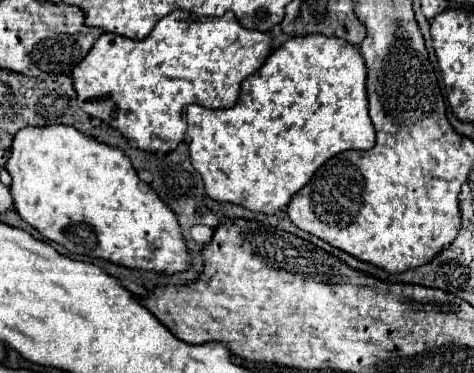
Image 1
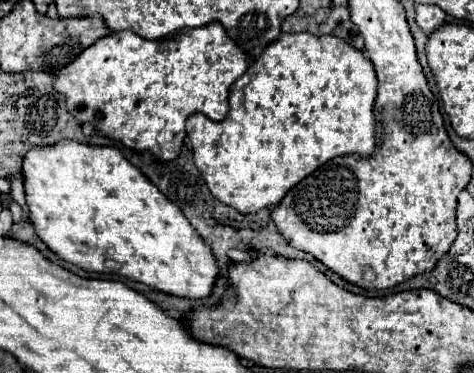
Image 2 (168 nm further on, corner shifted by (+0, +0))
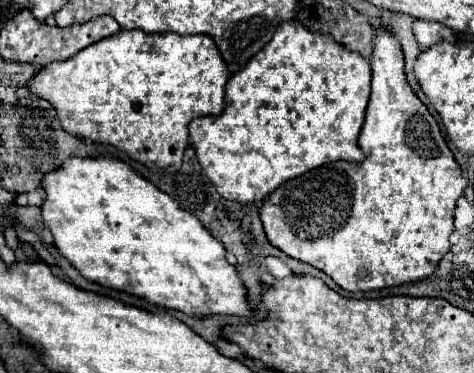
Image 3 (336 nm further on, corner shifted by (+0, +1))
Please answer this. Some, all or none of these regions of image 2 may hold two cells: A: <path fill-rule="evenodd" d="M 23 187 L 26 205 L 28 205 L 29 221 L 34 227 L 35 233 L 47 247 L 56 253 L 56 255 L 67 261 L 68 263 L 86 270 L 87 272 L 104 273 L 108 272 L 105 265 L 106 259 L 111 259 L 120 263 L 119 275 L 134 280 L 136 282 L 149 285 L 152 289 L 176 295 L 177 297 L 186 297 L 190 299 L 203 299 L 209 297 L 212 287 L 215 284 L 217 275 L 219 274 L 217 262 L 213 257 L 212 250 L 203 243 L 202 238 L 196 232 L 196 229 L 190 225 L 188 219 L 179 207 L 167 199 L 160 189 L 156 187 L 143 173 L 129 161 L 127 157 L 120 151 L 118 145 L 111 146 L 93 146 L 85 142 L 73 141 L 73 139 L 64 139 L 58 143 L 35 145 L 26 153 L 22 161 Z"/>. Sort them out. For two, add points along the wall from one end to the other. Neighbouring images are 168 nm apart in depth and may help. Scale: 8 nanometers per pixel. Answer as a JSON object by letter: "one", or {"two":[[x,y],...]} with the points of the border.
{"A":"one"}

